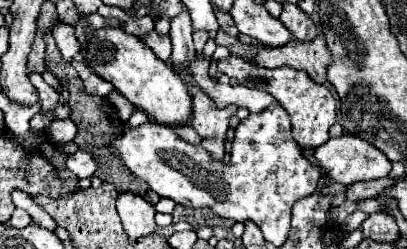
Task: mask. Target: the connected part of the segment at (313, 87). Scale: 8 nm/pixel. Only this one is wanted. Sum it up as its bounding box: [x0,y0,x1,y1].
[218,56,336,148]

